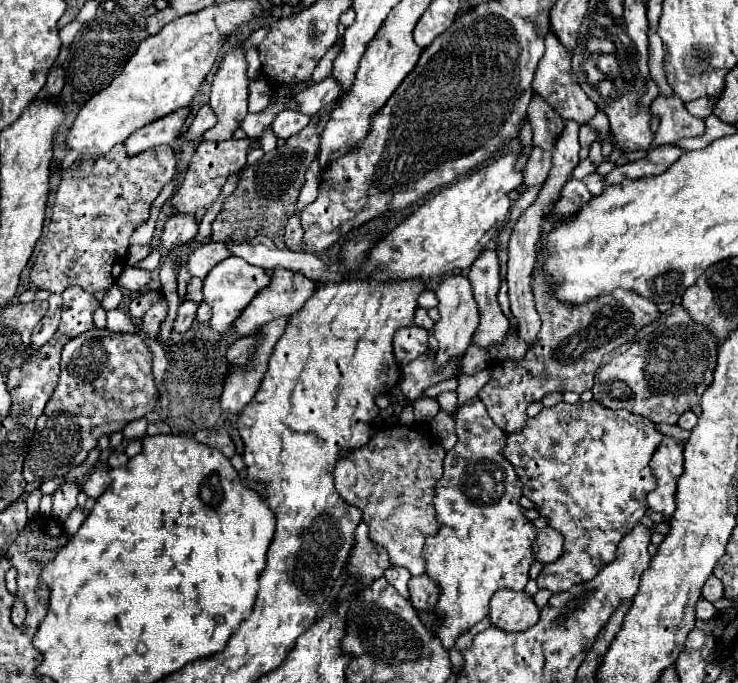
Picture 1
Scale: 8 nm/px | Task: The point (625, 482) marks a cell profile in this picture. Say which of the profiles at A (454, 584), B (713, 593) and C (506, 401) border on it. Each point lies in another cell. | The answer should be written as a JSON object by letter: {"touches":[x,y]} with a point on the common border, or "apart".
{"A":{"touches":[511,464]},"B":"apart","C":{"touches":[518,430]}}

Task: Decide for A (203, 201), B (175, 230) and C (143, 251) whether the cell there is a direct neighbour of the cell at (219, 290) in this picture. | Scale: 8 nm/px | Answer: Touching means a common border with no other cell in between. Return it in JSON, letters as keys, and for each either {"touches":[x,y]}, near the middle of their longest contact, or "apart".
{"A":"apart","B":"apart","C":"apart"}

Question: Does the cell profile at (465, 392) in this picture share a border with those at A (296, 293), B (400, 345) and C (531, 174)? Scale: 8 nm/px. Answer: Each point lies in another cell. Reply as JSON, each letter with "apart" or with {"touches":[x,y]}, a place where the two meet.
{"A":"apart","B":"apart","C":"apart"}

